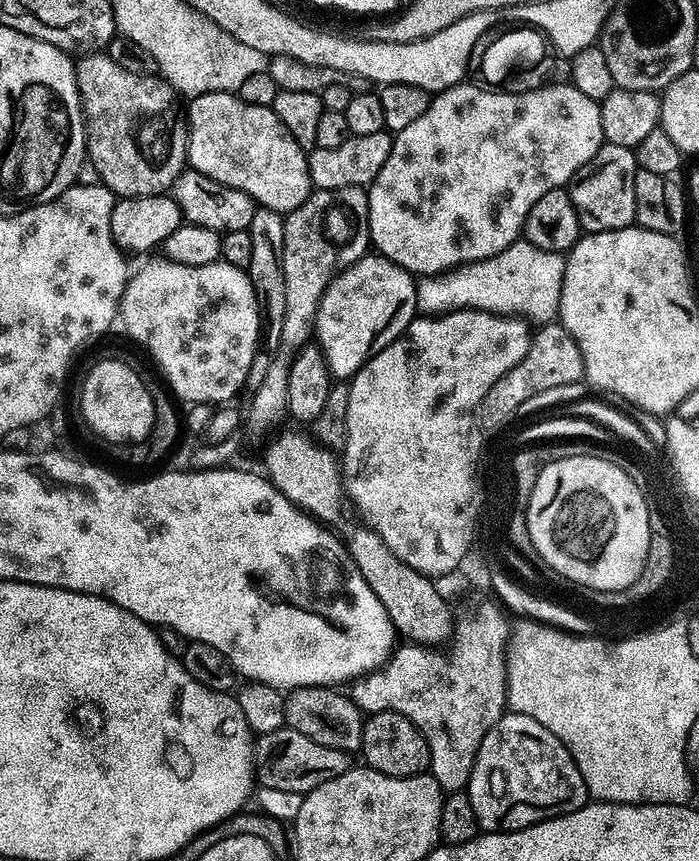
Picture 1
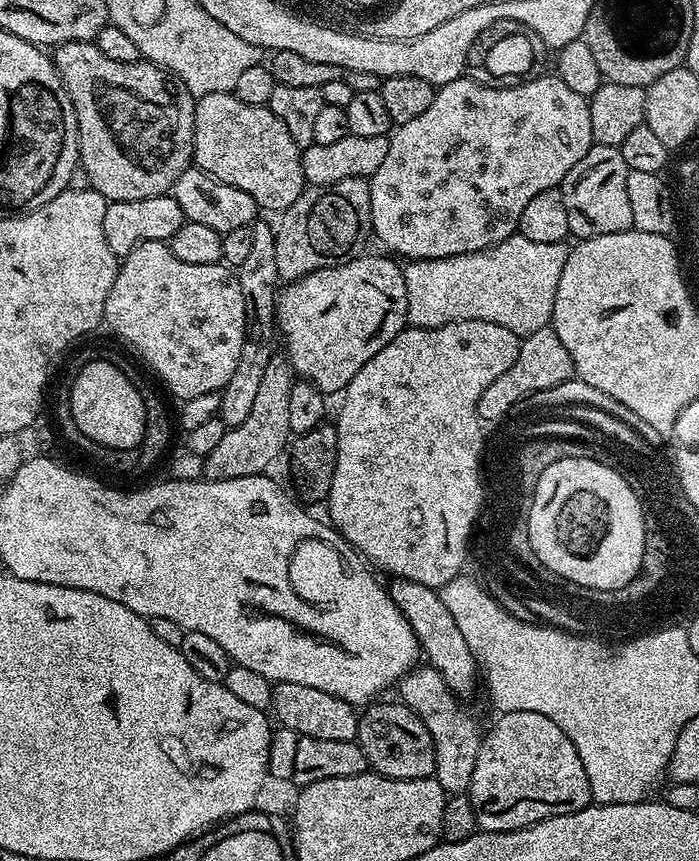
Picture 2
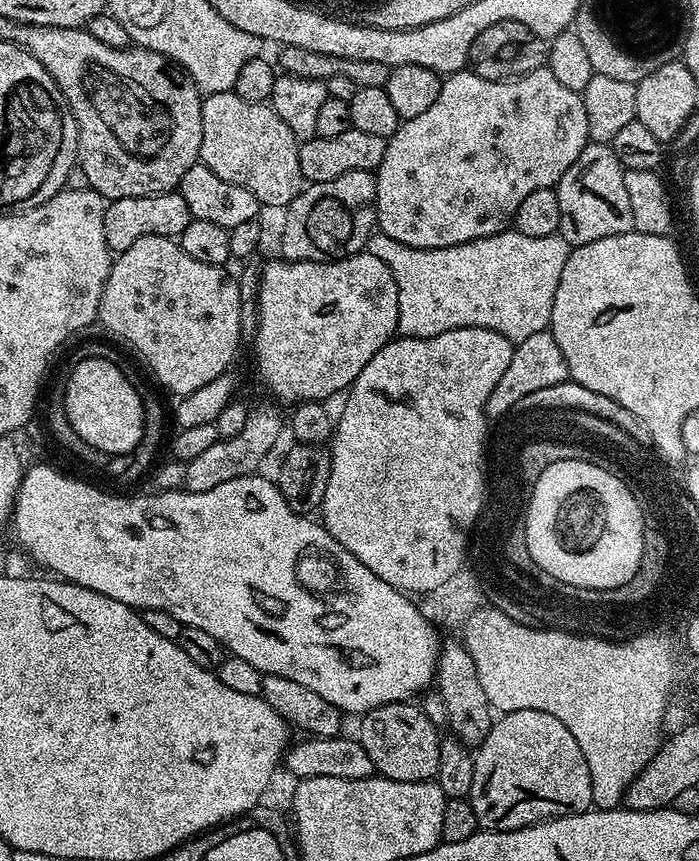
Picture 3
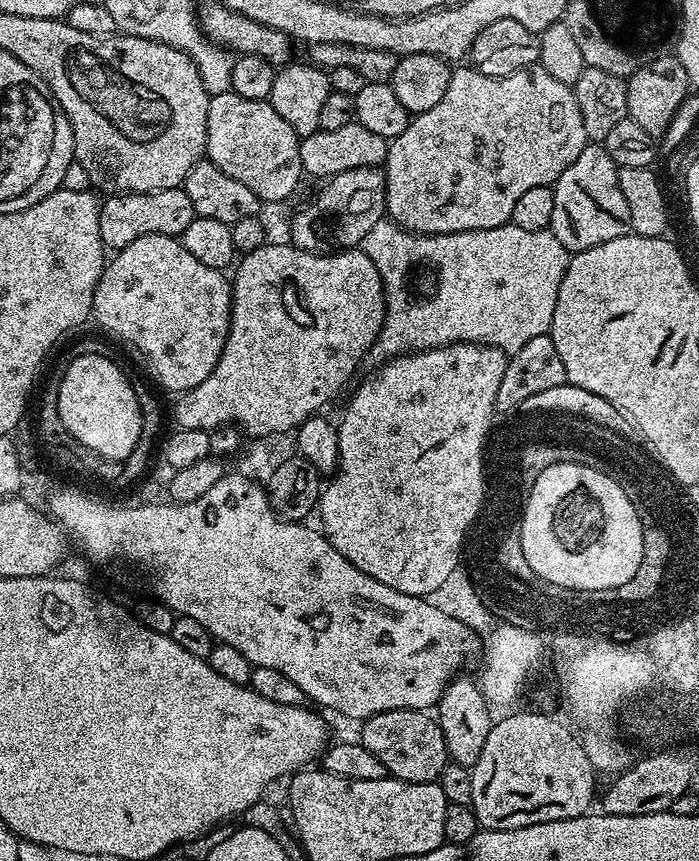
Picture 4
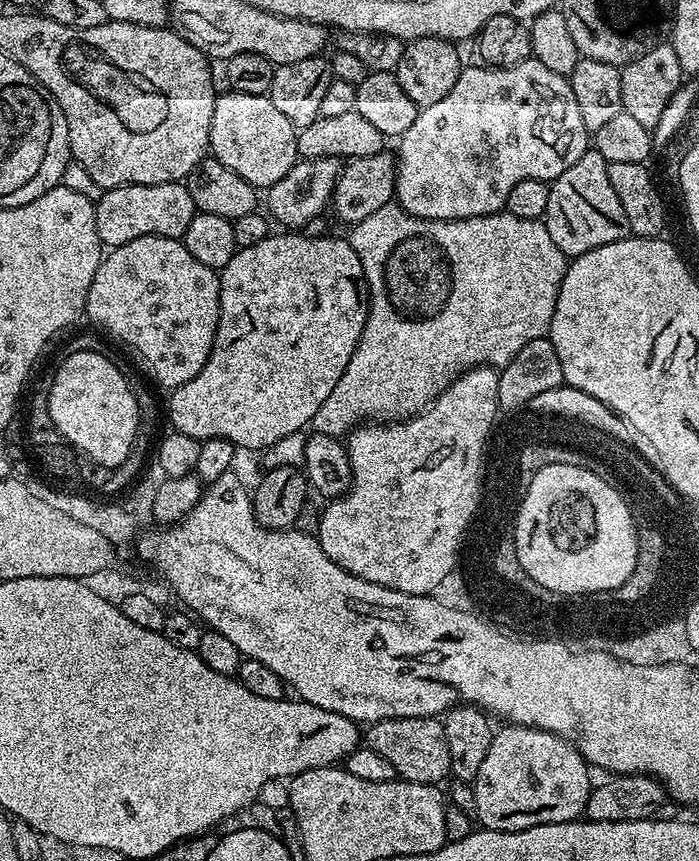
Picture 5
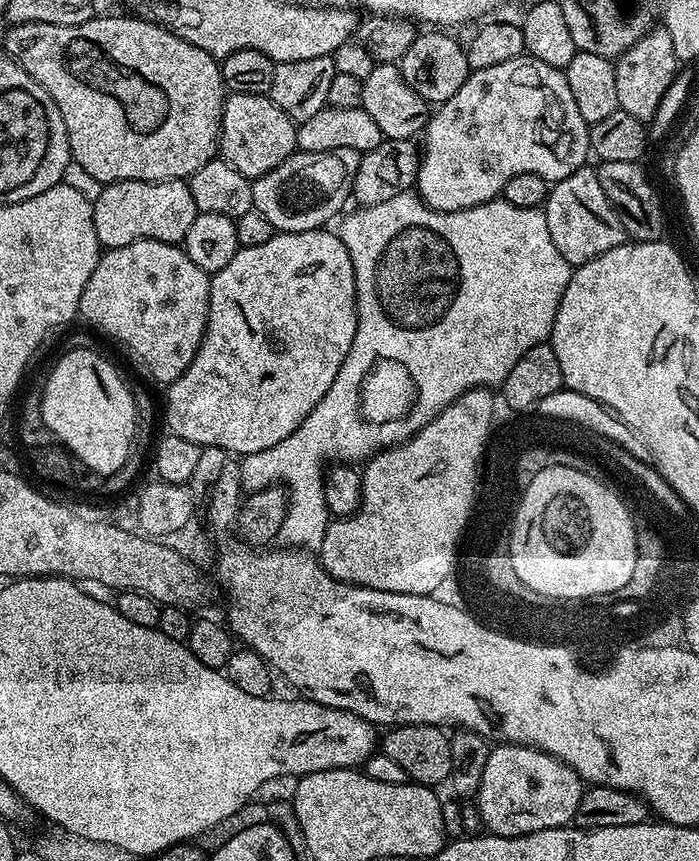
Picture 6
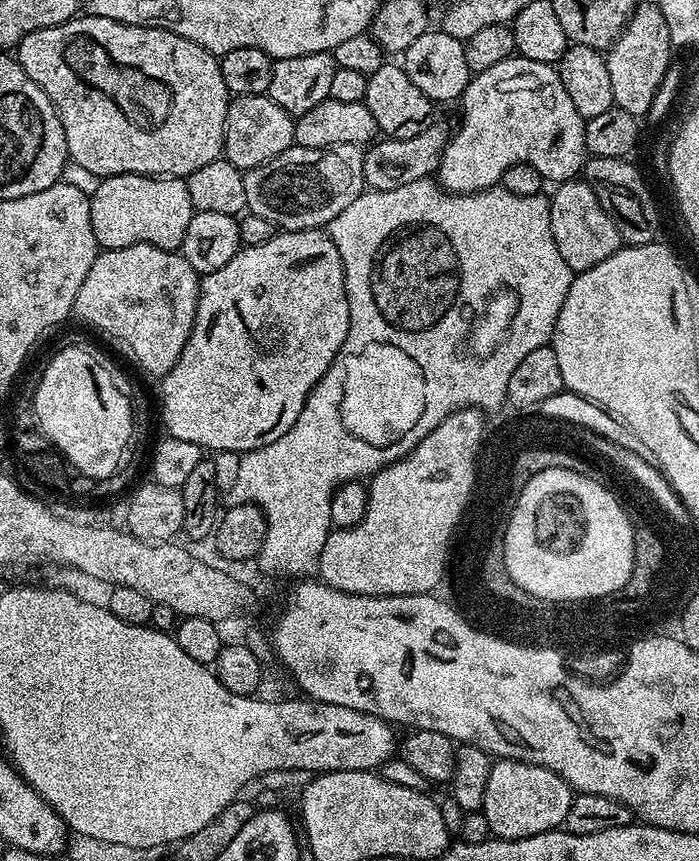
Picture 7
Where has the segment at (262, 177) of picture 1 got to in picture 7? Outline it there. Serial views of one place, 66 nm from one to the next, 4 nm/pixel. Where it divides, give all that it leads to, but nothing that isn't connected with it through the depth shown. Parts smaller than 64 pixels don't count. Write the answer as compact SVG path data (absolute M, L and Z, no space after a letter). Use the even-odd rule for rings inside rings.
M266 94L263 96L237 96L228 105L226 130L224 131L223 159L235 168L247 170L278 158L287 148L293 147L296 125L282 106L278 106Z

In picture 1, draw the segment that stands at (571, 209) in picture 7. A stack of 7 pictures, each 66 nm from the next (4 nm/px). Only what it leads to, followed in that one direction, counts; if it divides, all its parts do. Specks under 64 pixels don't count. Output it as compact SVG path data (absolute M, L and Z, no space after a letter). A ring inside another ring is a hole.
M605 142L582 166L576 171L567 194L572 199L574 210L578 214L578 222L585 233L609 232L619 228L630 228L636 224L636 207L634 206L634 178L636 167L635 151L626 146L614 146Z

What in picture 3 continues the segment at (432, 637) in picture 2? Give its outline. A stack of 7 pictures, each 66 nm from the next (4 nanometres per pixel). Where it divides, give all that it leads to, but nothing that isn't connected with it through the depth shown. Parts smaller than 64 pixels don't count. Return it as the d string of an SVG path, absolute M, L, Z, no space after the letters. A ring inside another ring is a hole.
M459 639L443 641L440 657L436 660L434 684L440 687L438 695L444 704L447 727L452 727L451 735L465 746L479 746L486 734L490 734L494 710L486 698L486 690L482 690L482 682L478 682L474 658L470 658L468 649Z

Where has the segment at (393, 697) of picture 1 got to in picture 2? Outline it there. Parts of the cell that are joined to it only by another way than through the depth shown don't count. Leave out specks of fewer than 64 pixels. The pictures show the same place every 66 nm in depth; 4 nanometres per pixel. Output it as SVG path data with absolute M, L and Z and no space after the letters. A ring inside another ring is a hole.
M420 666L408 673L398 685L399 699L430 730L434 738L434 754L436 755L436 775L434 779L440 783L448 796L459 796L467 793L470 782L474 778L474 762L478 762L478 750L482 739L482 727L463 708L461 701L448 689L442 674L437 668Z

